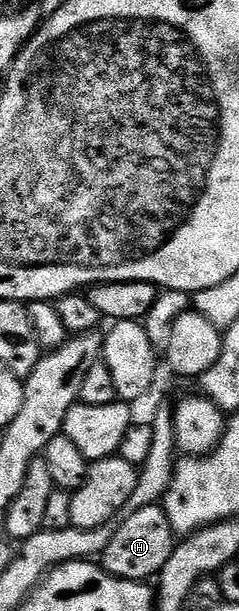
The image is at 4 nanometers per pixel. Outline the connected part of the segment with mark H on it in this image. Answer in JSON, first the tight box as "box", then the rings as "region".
{"box":[100,504,176,582],"region":[[[155,504],[134,510],[118,528],[113,531],[110,543],[100,555],[100,565],[112,576],[146,582],[150,578],[157,579],[162,573],[164,564],[172,556],[176,545],[176,535],[172,524],[168,520],[165,509]]]}

